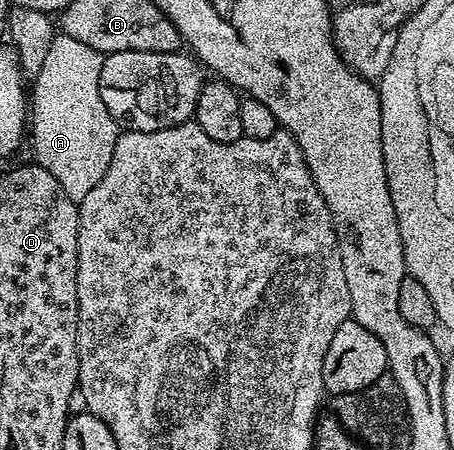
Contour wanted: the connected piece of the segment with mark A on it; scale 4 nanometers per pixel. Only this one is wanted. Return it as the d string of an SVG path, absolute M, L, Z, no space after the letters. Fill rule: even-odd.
M61 35L55 36L52 47L48 47L48 56L44 58L44 67L40 67L40 71L32 79L32 92L28 97L28 129L31 134L34 132L33 160L37 164L43 165L48 171L52 171L56 183L60 183L60 187L64 187L64 195L68 195L68 199L72 199L75 203L80 203L84 199L84 195L88 195L88 191L92 191L92 187L96 187L96 183L100 183L100 179L104 179L104 171L108 171L108 167L112 163L112 151L116 151L116 139L120 132L118 122L108 111L108 107L104 107L104 99L100 99L98 84L100 83L102 58L103 54L96 52L92 47L88 47L88 43L80 43L80 39L72 39Z

